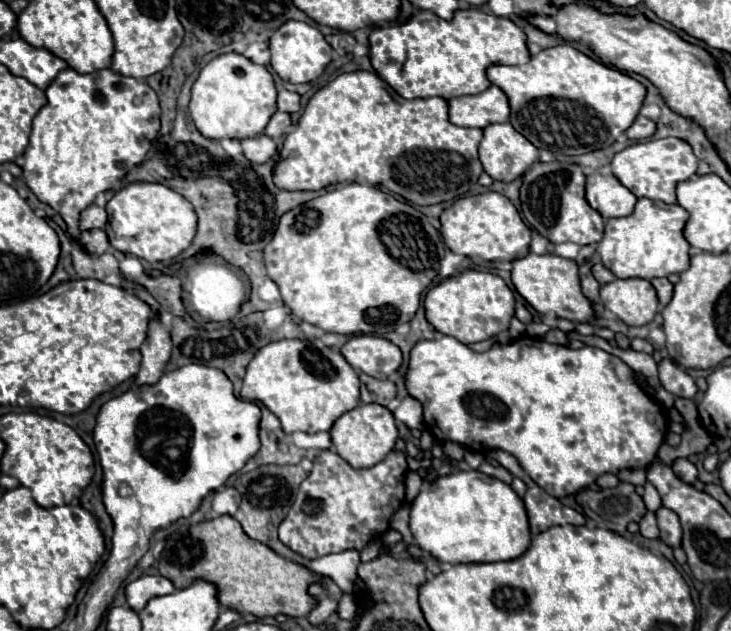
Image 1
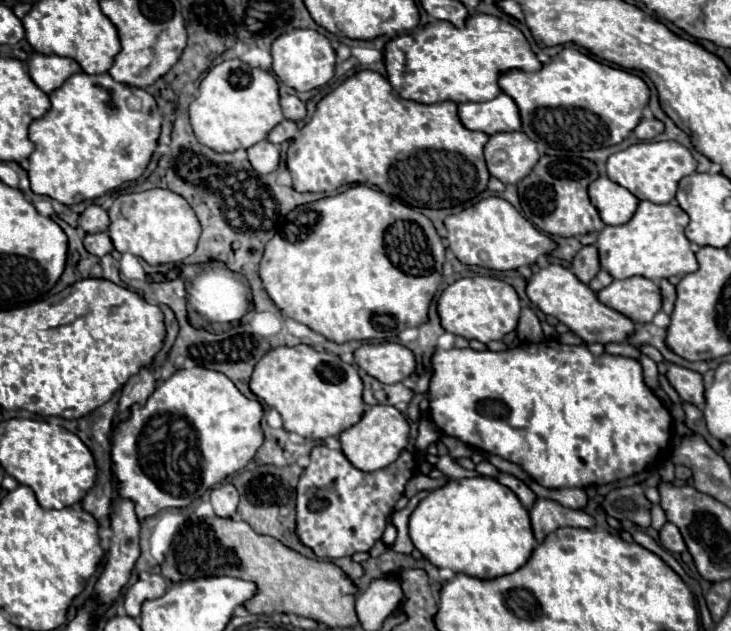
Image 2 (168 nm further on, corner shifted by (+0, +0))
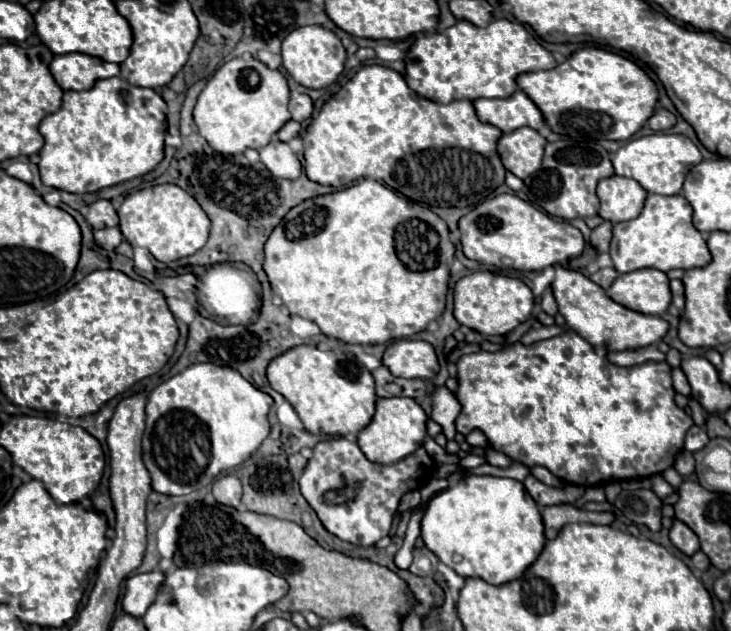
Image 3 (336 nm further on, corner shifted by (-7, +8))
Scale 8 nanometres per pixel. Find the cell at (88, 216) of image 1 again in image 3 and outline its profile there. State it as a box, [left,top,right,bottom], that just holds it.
[85,200,119,228]

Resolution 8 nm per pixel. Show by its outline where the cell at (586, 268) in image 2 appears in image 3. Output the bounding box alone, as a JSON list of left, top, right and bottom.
[591,222,611,254]

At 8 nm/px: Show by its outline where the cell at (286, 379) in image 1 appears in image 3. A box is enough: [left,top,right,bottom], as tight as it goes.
[265,344,377,436]

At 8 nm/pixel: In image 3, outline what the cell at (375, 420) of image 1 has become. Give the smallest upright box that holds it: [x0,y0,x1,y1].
[357,398,427,464]

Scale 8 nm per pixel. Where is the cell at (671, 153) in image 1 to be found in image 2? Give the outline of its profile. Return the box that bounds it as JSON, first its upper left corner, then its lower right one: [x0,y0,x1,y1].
[608,142,696,204]

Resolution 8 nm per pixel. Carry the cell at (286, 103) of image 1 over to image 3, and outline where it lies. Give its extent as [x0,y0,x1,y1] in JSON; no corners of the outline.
[289,94,313,122]

